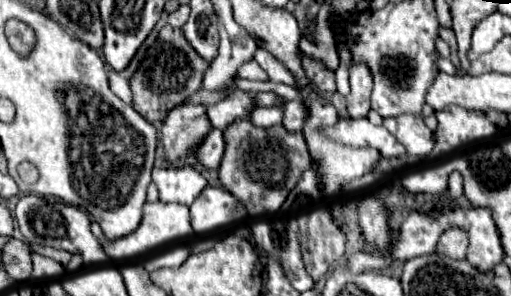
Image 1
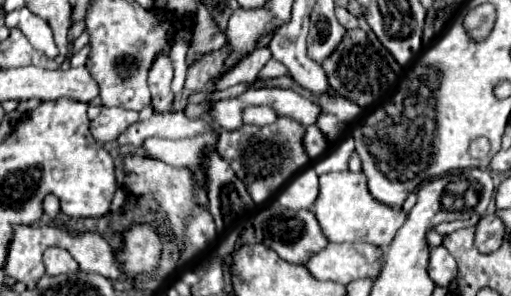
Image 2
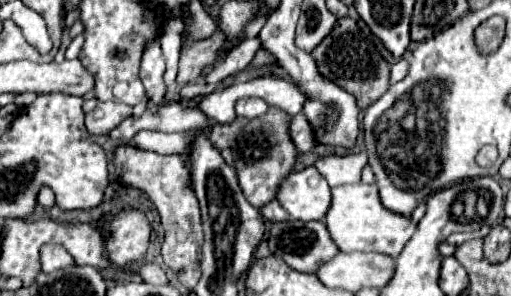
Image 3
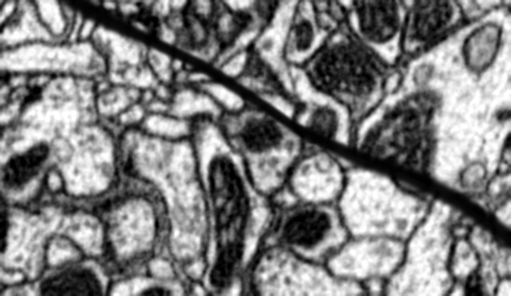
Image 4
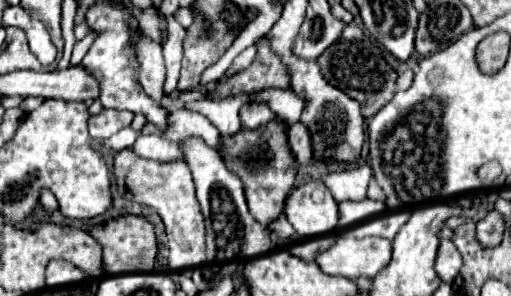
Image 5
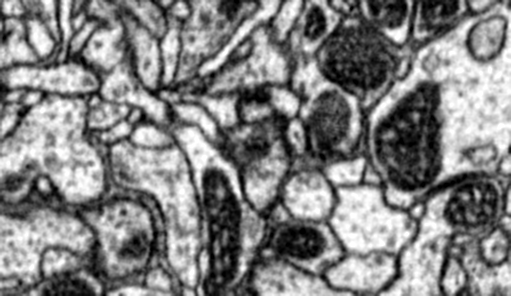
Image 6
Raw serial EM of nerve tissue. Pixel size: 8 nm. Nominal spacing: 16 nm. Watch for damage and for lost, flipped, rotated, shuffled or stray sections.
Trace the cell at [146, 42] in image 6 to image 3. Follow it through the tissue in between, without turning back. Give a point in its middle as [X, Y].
[153, 66]

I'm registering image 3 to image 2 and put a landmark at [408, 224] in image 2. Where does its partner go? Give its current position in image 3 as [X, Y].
[418, 234]

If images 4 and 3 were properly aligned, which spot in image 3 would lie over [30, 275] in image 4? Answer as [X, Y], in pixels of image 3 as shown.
[26, 281]

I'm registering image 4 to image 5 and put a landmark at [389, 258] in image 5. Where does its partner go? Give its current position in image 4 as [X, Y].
[403, 259]

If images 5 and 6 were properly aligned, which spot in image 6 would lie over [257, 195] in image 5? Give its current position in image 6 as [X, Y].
[252, 181]

